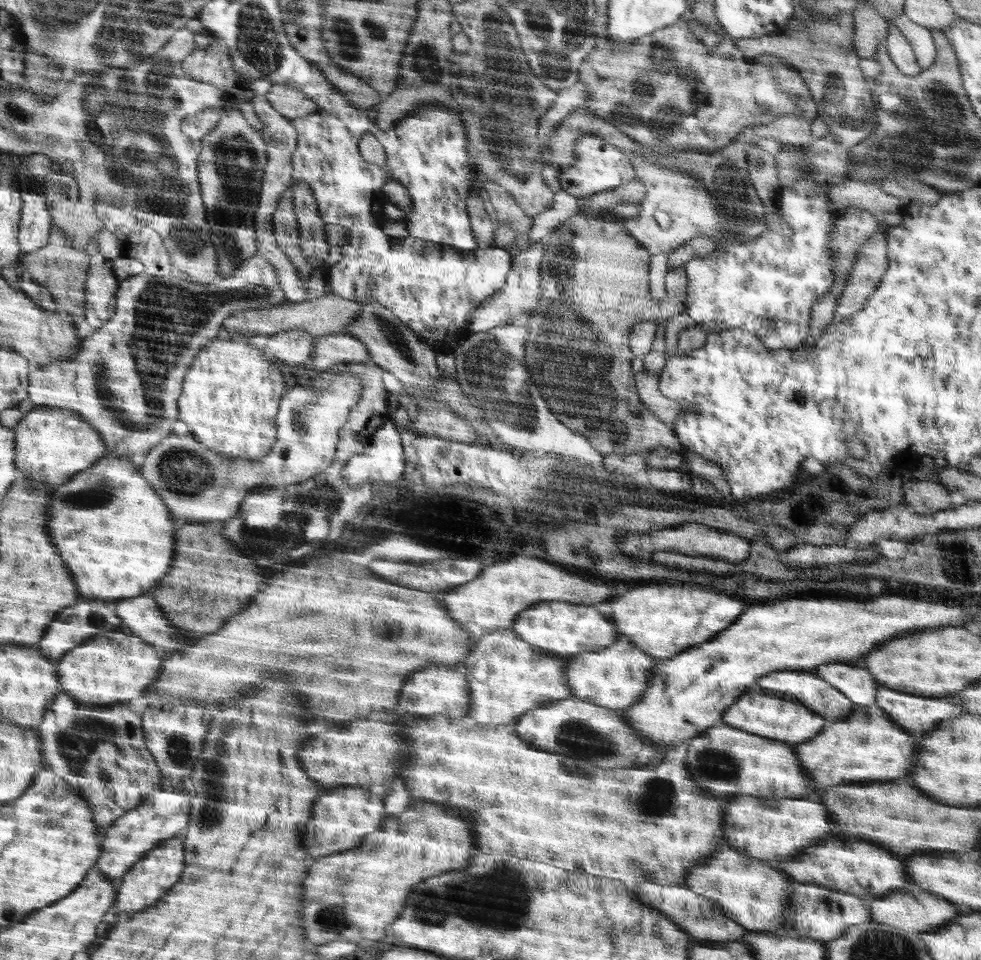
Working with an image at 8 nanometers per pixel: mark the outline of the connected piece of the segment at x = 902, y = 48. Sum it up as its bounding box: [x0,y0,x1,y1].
[884,22,923,76]

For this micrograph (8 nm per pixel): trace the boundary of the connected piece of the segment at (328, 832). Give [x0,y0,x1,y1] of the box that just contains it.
[304,787,386,858]

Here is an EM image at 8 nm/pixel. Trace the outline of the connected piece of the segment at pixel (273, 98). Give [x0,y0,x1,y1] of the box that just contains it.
[265,85,318,120]

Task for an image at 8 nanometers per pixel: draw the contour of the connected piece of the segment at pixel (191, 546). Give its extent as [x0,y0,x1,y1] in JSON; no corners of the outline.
[154,521,264,638]

